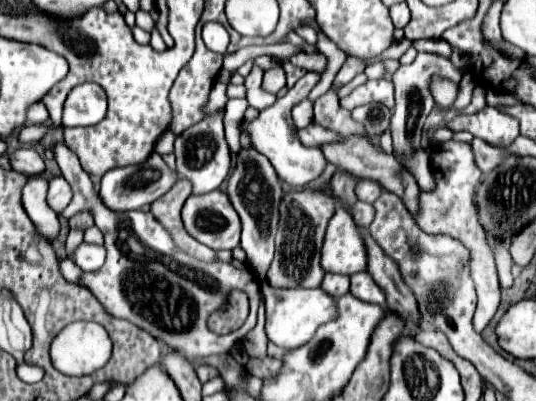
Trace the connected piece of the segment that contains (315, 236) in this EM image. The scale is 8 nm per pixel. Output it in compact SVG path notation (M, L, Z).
M289 190L281 202L281 220L277 232L275 260L267 272L267 282L275 288L317 288L325 276L321 268L321 246L329 224L335 214L335 200L321 190Z

